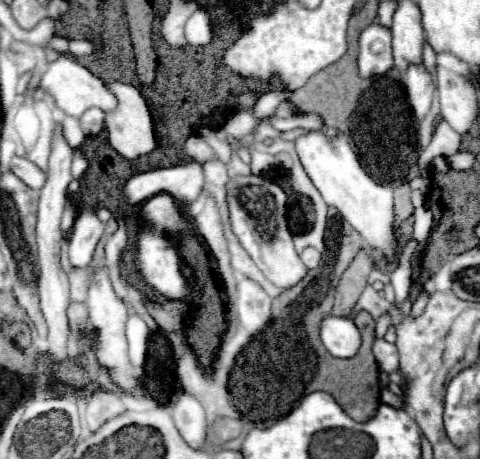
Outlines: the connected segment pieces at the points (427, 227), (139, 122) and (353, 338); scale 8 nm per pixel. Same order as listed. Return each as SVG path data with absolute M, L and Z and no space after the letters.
M422 206L422 208L414 210L414 218L416 218L416 222L414 222L414 238L418 242L422 242L422 240L426 240L430 236L430 230L432 230L432 212Z
M112 82L108 86L116 94L116 98L118 98L118 110L112 110L110 114L106 114L106 130L108 130L110 146L118 154L122 154L124 158L128 158L128 160L144 156L144 154L150 154L156 148L156 136L154 136L152 114L150 114L150 108L148 108L144 96L132 84Z
M338 316L324 318L320 336L324 348L336 358L352 358L362 344L360 330L350 318L338 318Z

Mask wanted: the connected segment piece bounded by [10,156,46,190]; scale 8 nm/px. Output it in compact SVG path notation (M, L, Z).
M12 158L12 162L10 162L10 170L26 184L26 186L30 186L30 188L34 188L34 190L40 190L42 186L44 186L44 182L46 182L46 174L36 166L36 164L32 164L30 160L26 160L26 158Z

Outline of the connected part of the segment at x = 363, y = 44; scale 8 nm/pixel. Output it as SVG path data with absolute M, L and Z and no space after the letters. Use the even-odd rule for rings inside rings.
M370 24L360 34L360 56L358 72L362 78L372 78L392 68L392 46L390 30L380 24Z

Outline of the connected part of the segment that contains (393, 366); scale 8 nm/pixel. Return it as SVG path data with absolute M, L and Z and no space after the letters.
M374 338L372 352L374 352L378 368L382 372L390 374L398 370L398 348L396 348L396 344L386 342L384 338Z

